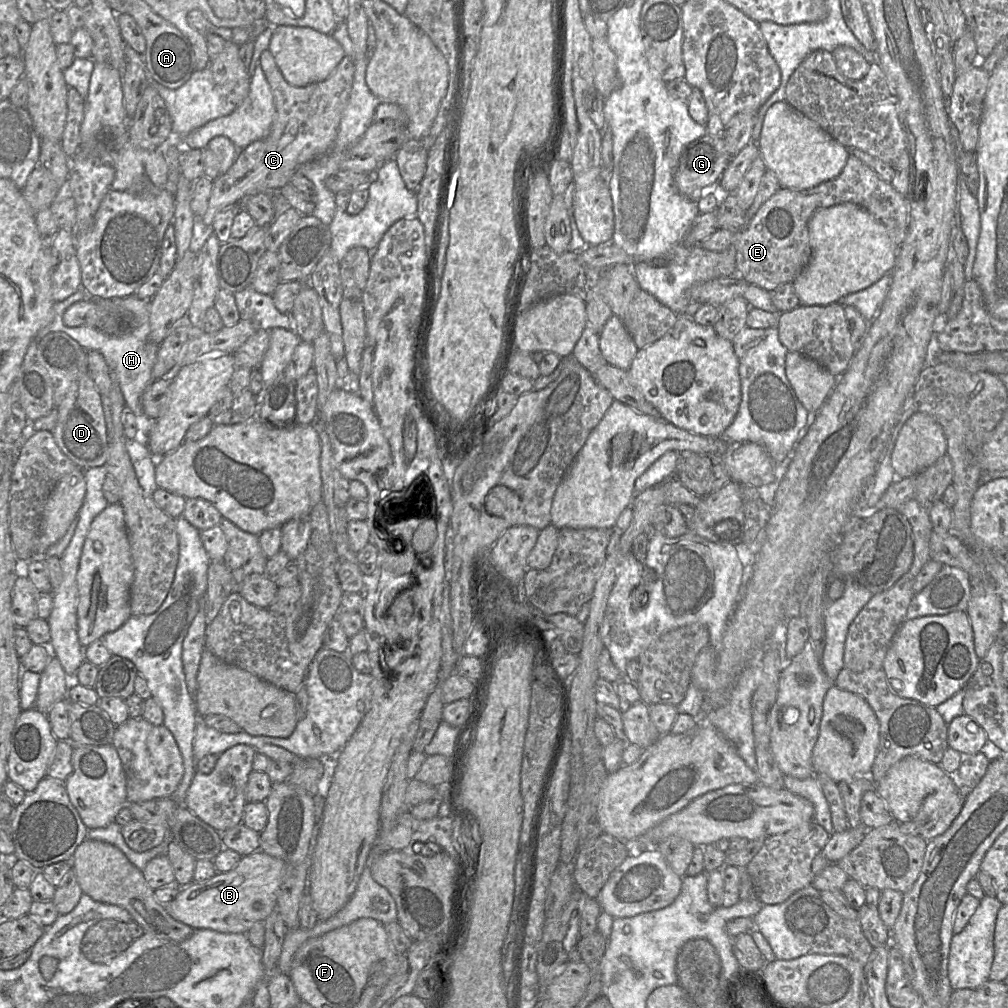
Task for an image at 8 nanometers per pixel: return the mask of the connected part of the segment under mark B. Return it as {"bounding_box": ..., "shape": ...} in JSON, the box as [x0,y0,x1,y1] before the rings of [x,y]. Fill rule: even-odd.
{"bounding_box":[164,850,284,933],"shape":[[[261,850],[242,856],[228,871],[217,872],[203,882],[181,887],[178,895],[164,905],[175,920],[193,929],[211,929],[222,933],[246,933],[256,922],[264,921],[276,908],[284,874],[284,862]]]}

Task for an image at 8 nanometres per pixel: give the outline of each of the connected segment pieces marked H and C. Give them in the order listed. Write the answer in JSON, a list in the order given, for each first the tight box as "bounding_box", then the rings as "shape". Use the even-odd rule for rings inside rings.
[{"bounding_box":[35,288,159,443],"shape":[[[81,288],[65,300],[55,303],[54,318],[52,322],[42,328],[36,334],[35,340],[42,339],[43,336],[50,332],[64,332],[73,340],[78,342],[87,351],[95,350],[102,354],[119,384],[125,399],[125,403],[127,405],[127,410],[131,410],[139,418],[142,424],[142,436],[140,439],[143,439],[143,441],[146,443],[147,435],[150,431],[153,421],[155,420],[151,420],[145,415],[141,403],[141,396],[148,385],[153,381],[152,369],[156,361],[159,348],[159,345],[151,341],[149,338],[149,300],[140,299],[135,295],[125,298],[105,299],[102,297],[94,297],[89,295],[84,288]],[[84,300],[93,300],[95,303],[107,310],[129,311],[136,320],[136,323],[134,323],[132,326],[132,333],[124,334],[123,336],[113,336],[89,326],[67,327],[62,320],[64,312],[72,304]]]},{"bounding_box":[202,49,355,226],"shape":[[[269,49],[262,52],[260,64],[273,94],[274,120],[268,136],[240,150],[231,168],[214,180],[208,208],[202,216],[207,226],[213,226],[218,212],[238,205],[244,198],[278,192],[290,183],[300,166],[328,153],[337,137],[354,80],[355,65],[350,56],[345,56],[327,79],[305,87],[292,86],[285,80]]]}]

